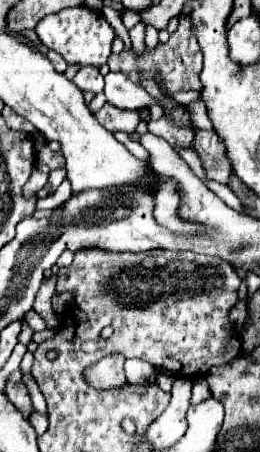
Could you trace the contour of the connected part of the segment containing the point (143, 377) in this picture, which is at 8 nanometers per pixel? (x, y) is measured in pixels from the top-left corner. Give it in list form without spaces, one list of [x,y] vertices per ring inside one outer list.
[[[126,359],[124,369],[126,369],[126,379],[130,383],[136,385],[154,383],[154,367],[144,359]]]

